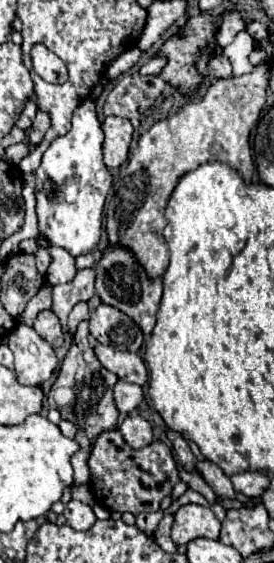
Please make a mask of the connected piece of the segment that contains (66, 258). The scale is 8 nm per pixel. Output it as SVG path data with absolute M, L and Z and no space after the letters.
M37 235L35 237L37 245L39 247L45 247L51 255L51 265L49 265L49 275L47 275L47 281L51 285L59 285L59 283L69 283L73 277L75 277L75 257L65 251L65 249L57 249L55 245L49 245L49 241L45 241L45 237Z

